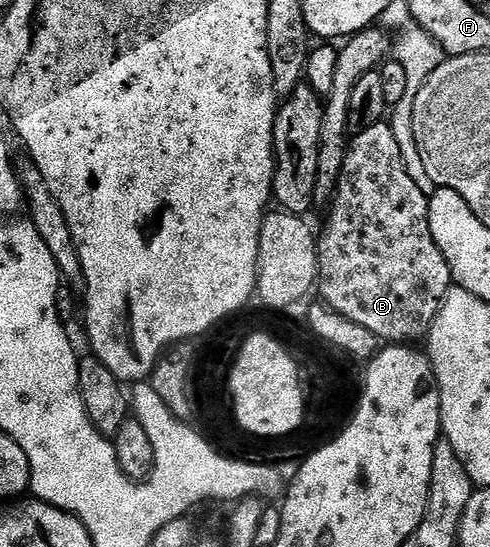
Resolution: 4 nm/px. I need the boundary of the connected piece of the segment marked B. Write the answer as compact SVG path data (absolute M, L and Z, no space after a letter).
M380 122L365 130L363 133L357 133L353 136L353 139L347 145L347 157L343 163L343 169L341 170L341 178L339 179L339 185L335 191L335 199L331 201L329 205L329 211L331 213L327 216L327 229L321 232L318 237L317 243L319 246L319 278L317 281L317 292L320 292L322 303L326 304L328 308L331 308L337 314L341 314L345 318L349 318L349 322L357 322L357 326L365 326L365 330L373 330L373 334L378 336L380 341L390 342L395 346L407 346L412 342L419 342L426 337L427 333L430 332L433 322L437 318L437 314L441 310L441 306L445 302L448 292L451 291L453 287L453 281L451 278L451 271L449 270L449 262L445 258L445 254L441 254L441 250L437 246L437 242L433 238L433 234L429 230L429 206L427 205L429 196L428 193L421 190L421 186L417 186L417 182L413 182L413 178L409 178L409 170L405 166L403 161L403 155L401 154L401 146L399 145L399 132L396 129L391 129L387 122Z

